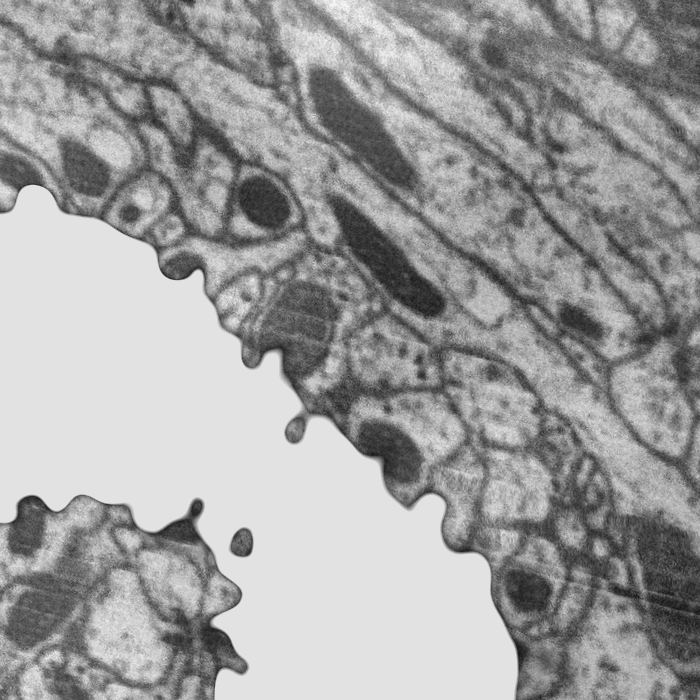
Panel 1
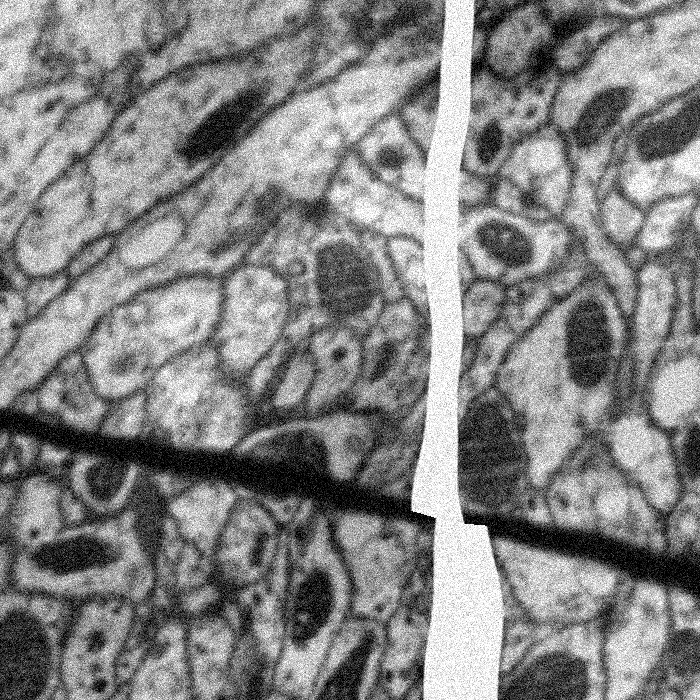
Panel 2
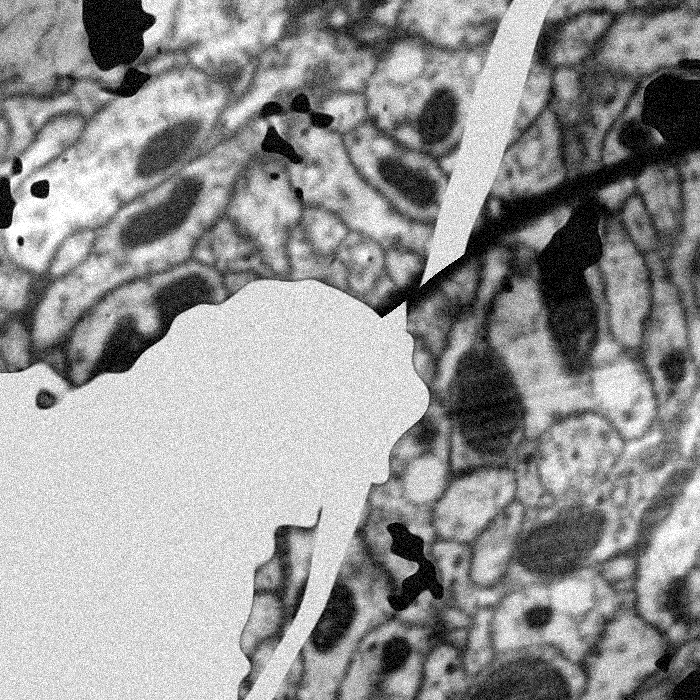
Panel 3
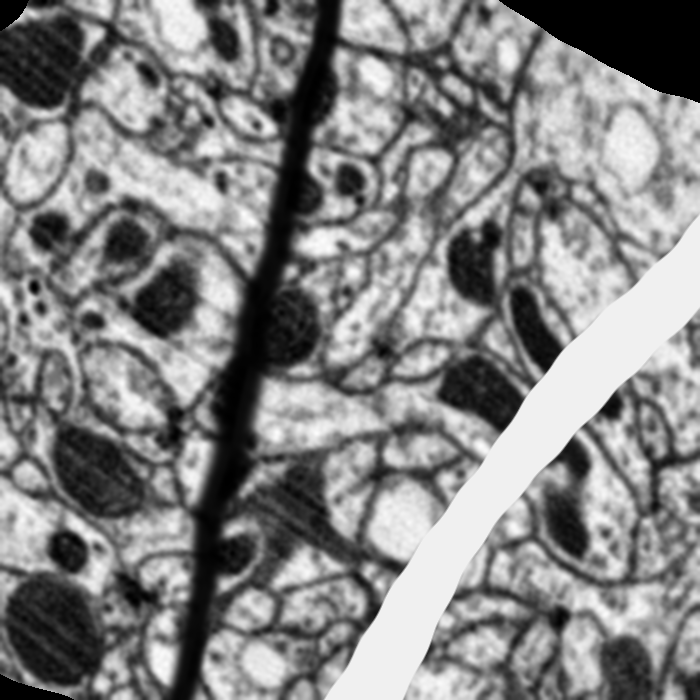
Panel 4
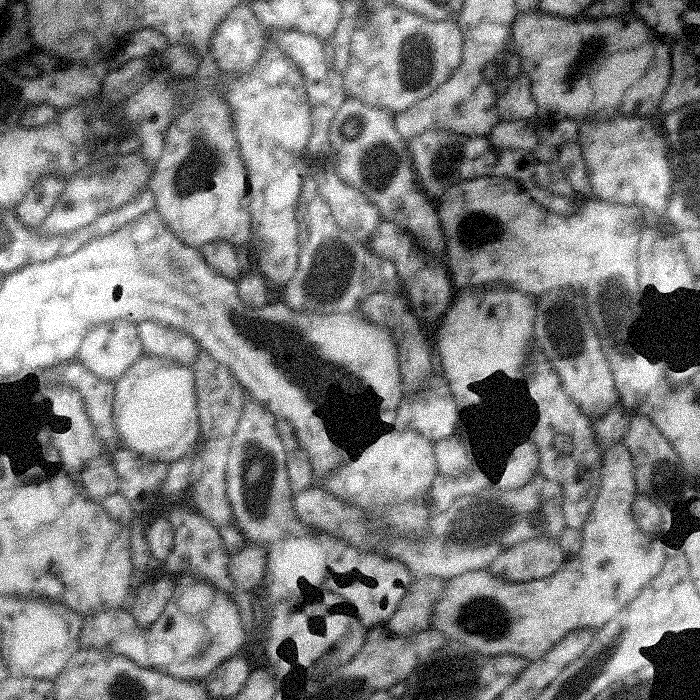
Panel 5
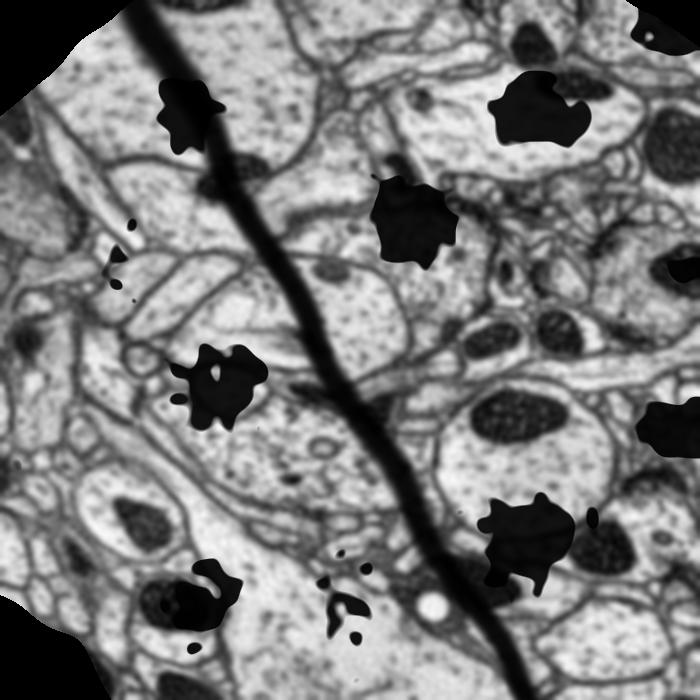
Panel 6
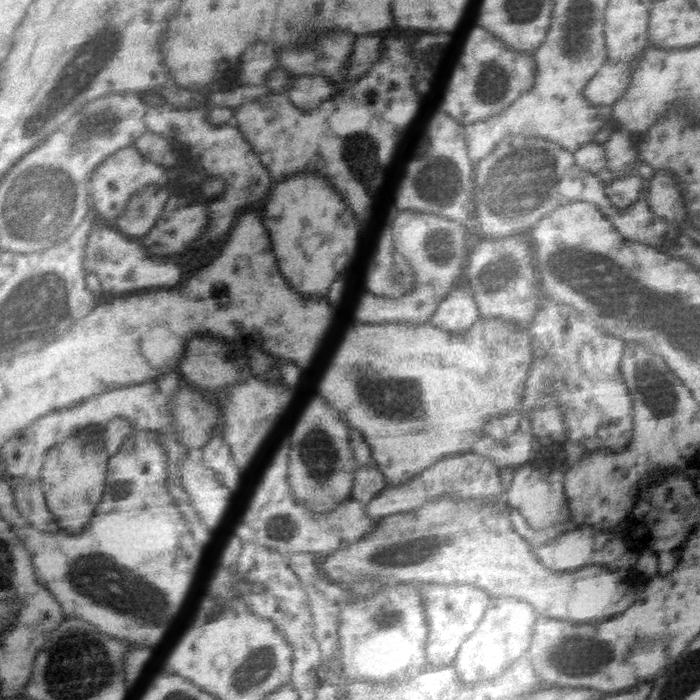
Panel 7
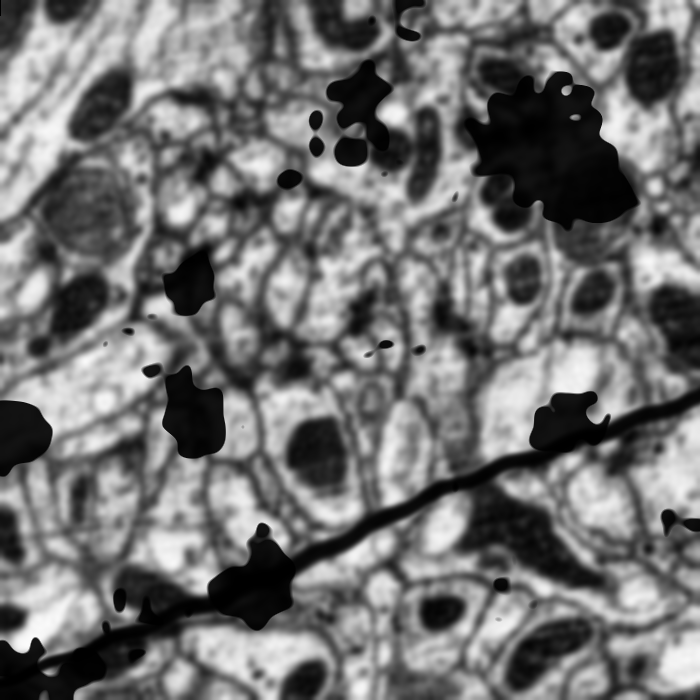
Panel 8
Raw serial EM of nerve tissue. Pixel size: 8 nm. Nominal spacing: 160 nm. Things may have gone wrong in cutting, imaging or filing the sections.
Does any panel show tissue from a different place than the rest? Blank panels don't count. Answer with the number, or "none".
6

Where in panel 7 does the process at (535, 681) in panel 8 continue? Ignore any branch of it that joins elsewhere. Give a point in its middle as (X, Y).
(503, 633)

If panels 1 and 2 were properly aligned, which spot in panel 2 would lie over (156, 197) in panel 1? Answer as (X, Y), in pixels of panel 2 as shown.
(522, 159)

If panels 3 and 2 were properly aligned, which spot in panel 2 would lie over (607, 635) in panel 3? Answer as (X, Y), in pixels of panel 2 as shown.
(638, 619)

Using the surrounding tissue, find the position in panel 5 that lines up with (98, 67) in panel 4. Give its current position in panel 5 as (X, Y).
(654, 164)

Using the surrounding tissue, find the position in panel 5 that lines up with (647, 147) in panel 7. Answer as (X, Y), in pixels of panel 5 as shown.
(565, 116)

